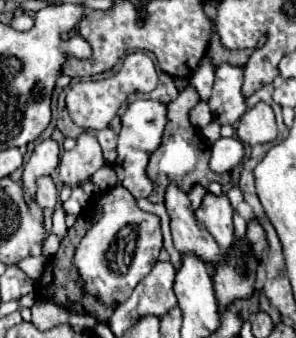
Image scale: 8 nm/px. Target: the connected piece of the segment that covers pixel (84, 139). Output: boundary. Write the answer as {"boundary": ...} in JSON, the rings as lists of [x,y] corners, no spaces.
{"boundary":[[[84,132],[76,140],[76,148],[70,152],[62,152],[60,156],[60,180],[68,186],[80,186],[86,178],[90,178],[96,170],[104,166],[102,150],[96,138],[90,132]]]}

